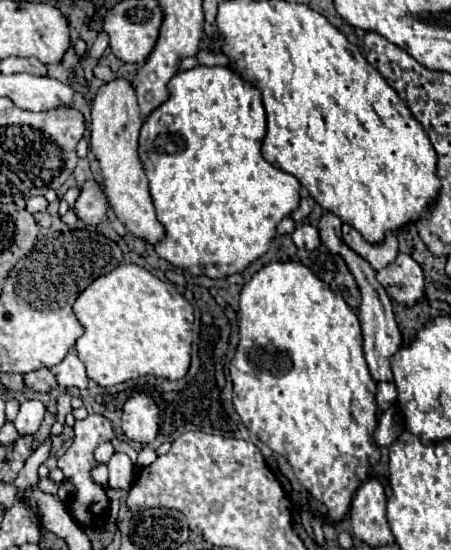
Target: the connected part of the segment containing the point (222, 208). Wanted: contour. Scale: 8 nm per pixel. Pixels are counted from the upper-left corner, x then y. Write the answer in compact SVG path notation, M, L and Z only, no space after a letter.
M198 65L194 69L188 71L178 71L176 77L172 77L172 81L168 83L170 89L170 97L166 103L162 103L158 109L154 109L150 113L150 117L144 121L142 131L140 131L140 161L144 165L144 171L148 175L150 181L150 195L154 199L154 207L156 207L156 215L158 221L166 227L166 237L162 243L158 243L154 249L156 253L166 259L168 263L172 263L174 267L180 267L192 275L206 275L212 279L220 279L232 273L240 273L244 271L254 259L262 257L268 249L270 249L270 241L276 237L276 225L288 217L300 203L300 183L294 175L276 169L274 165L270 165L262 153L262 139L266 135L266 111L262 105L262 95L258 91L258 87L254 87L250 81L242 79L242 75L232 69L232 67L206 67L206 65Z

